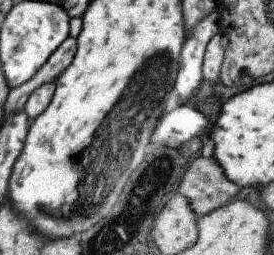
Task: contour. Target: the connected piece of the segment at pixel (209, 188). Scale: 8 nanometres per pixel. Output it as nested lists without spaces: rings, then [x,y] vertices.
[[[196,157],[184,171],[178,189],[188,200],[190,209],[202,215],[226,203],[240,188],[225,179],[214,159]]]

